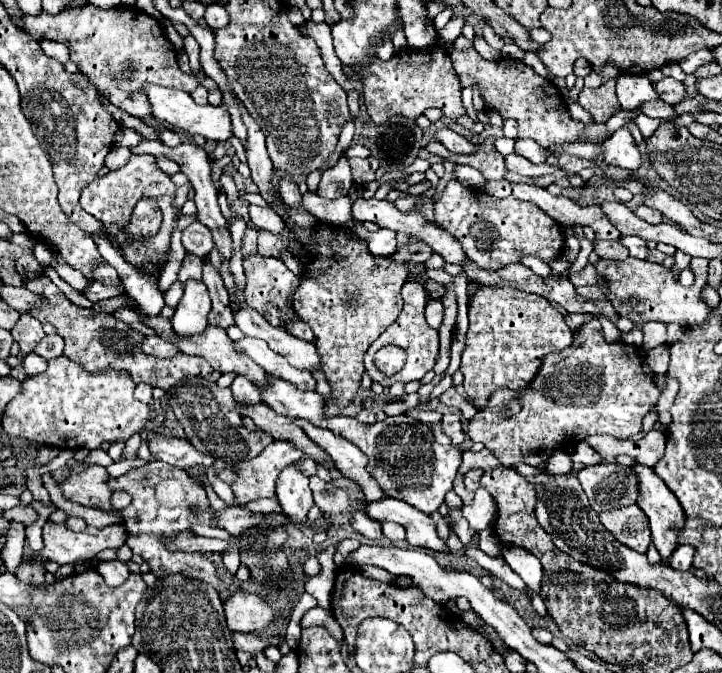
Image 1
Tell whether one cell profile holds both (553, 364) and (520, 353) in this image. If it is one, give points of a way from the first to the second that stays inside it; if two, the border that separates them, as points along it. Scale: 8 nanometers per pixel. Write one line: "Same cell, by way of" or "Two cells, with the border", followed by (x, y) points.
Two cells, with the border (520, 411), (521, 401), (519, 398), (521, 398), (521, 392), (538, 376), (540, 367), (546, 357)

